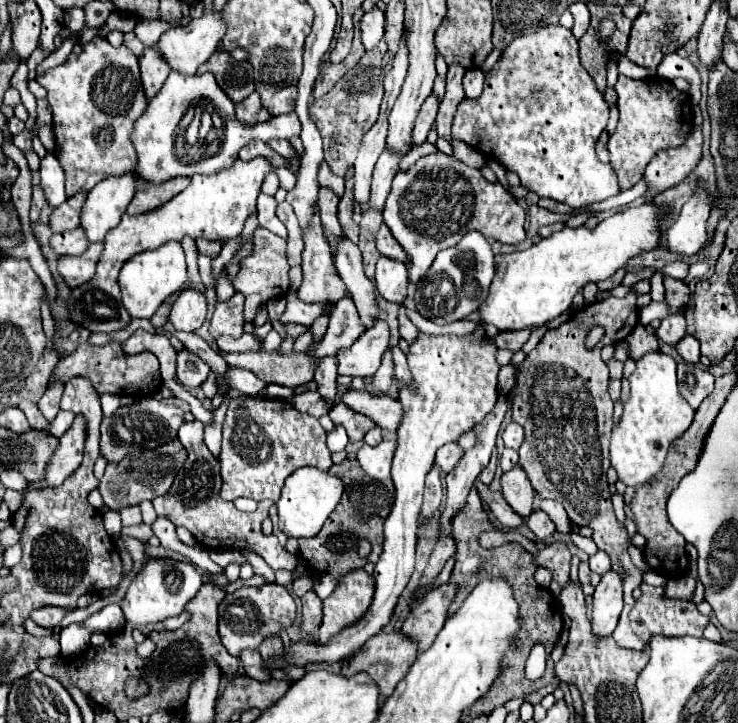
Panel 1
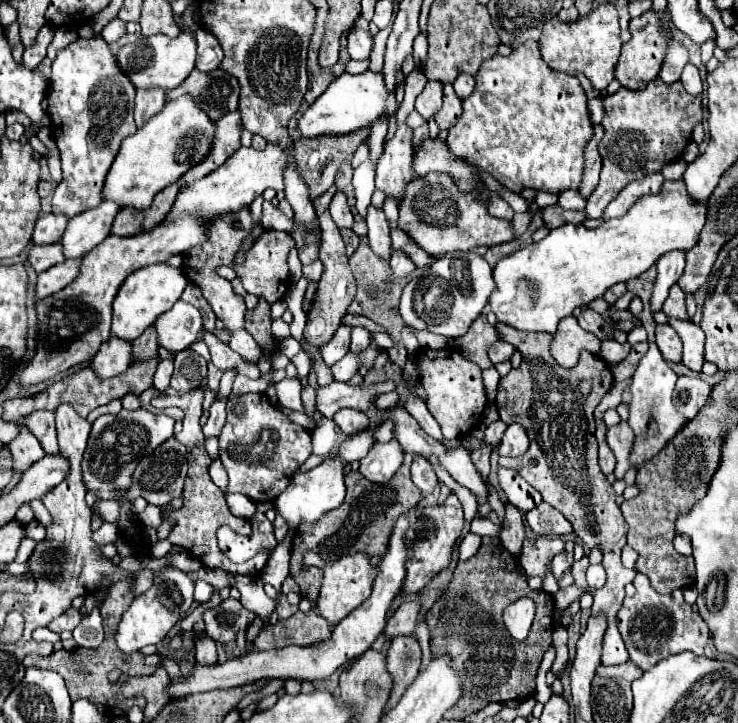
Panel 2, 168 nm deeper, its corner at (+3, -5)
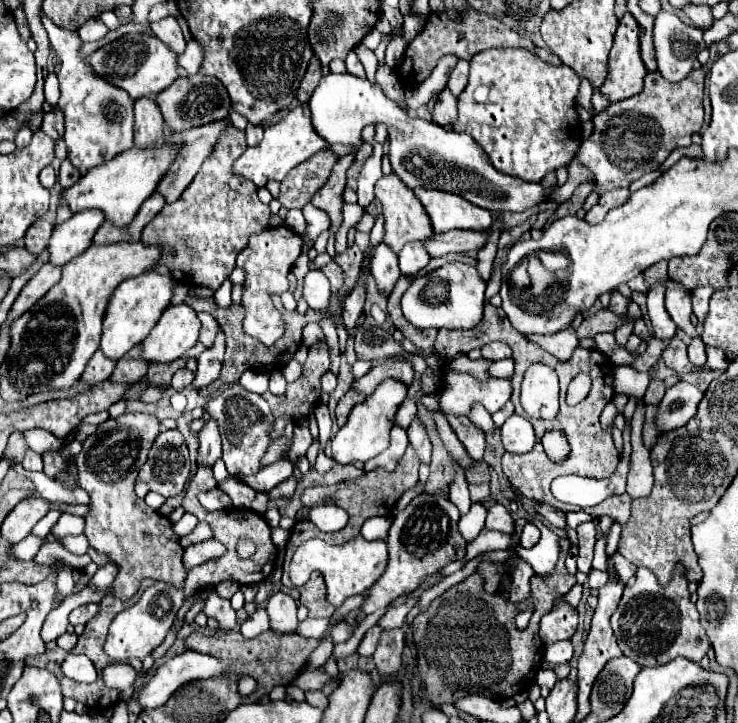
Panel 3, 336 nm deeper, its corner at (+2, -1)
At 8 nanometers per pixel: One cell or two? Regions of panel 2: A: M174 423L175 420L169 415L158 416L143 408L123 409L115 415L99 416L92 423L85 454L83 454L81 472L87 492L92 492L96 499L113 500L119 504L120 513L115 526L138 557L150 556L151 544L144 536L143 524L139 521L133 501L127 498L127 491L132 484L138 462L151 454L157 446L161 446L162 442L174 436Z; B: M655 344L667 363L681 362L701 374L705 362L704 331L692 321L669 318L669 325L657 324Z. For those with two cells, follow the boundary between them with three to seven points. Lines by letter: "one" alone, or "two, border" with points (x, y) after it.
A: one
B: two, border (668, 325), (673, 328), (681, 339), (681, 361)

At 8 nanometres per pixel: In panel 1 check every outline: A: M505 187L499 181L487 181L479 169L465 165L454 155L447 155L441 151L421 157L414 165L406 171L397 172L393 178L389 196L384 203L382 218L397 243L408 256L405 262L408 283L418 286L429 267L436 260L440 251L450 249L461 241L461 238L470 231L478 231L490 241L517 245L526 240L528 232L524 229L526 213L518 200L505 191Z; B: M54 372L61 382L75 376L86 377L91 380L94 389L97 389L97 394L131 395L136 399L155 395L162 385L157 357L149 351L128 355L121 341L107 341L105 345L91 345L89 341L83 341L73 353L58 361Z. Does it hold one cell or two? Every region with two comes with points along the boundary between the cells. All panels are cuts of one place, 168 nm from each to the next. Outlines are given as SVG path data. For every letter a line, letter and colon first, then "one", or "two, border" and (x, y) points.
A: one
B: one

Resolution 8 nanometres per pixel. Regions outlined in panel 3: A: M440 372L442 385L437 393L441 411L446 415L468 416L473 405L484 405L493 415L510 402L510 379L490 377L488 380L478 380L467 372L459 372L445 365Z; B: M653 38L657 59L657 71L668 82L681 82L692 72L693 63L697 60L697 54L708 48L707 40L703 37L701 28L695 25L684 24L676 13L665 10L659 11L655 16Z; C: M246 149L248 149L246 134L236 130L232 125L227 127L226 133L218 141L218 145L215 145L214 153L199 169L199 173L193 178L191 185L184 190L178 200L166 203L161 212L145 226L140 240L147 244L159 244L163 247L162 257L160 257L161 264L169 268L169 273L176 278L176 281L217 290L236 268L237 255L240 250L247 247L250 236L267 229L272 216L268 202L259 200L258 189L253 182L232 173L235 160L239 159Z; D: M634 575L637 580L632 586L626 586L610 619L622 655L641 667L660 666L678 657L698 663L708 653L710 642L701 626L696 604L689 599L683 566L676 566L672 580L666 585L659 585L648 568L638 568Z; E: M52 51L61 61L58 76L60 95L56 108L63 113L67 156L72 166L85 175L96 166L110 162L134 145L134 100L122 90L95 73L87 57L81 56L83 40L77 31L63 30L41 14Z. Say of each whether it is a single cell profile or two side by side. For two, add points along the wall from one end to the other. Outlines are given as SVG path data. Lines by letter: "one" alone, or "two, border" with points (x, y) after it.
A: one
B: one
C: one
D: one
E: one

